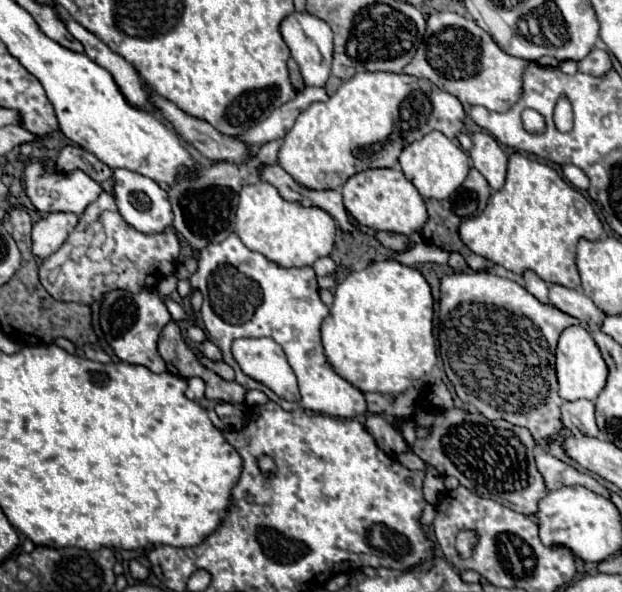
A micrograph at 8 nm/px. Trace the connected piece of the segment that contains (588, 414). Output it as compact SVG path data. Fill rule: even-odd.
M579 399L579 401L573 401L573 403L563 403L561 409L563 409L563 415L581 433L591 435L591 437L595 437L599 433L597 425L595 425L595 405L593 405L593 401Z

